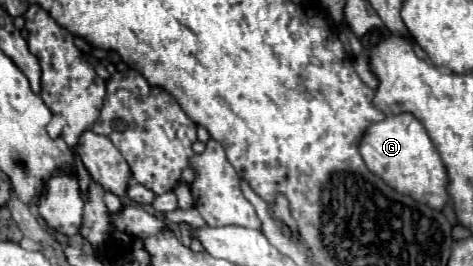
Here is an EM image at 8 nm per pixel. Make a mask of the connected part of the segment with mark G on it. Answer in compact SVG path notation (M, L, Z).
M413 114L387 116L383 122L371 124L359 142L359 152L367 168L397 192L411 196L417 202L425 202L435 210L441 210L445 206L447 170L423 124Z

